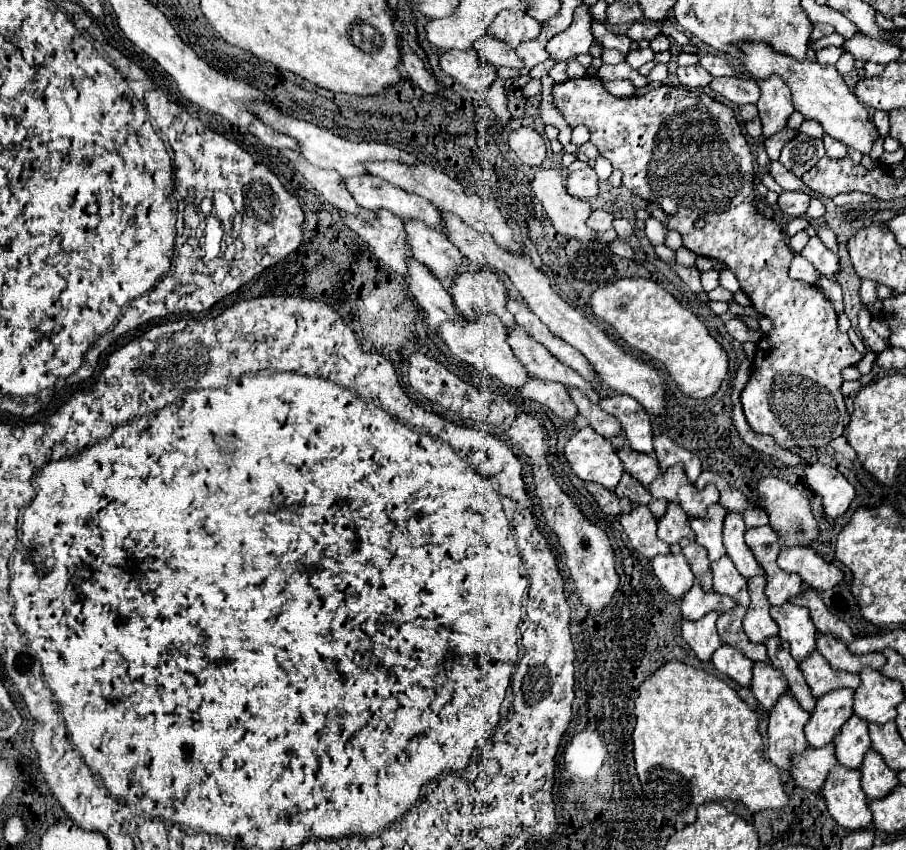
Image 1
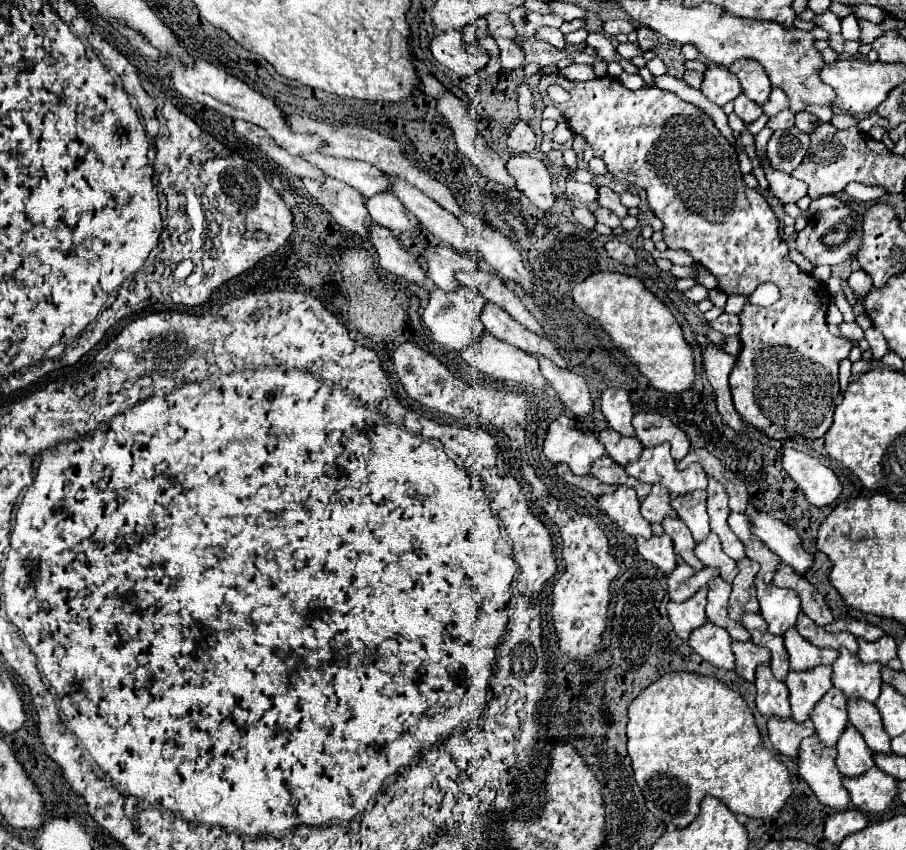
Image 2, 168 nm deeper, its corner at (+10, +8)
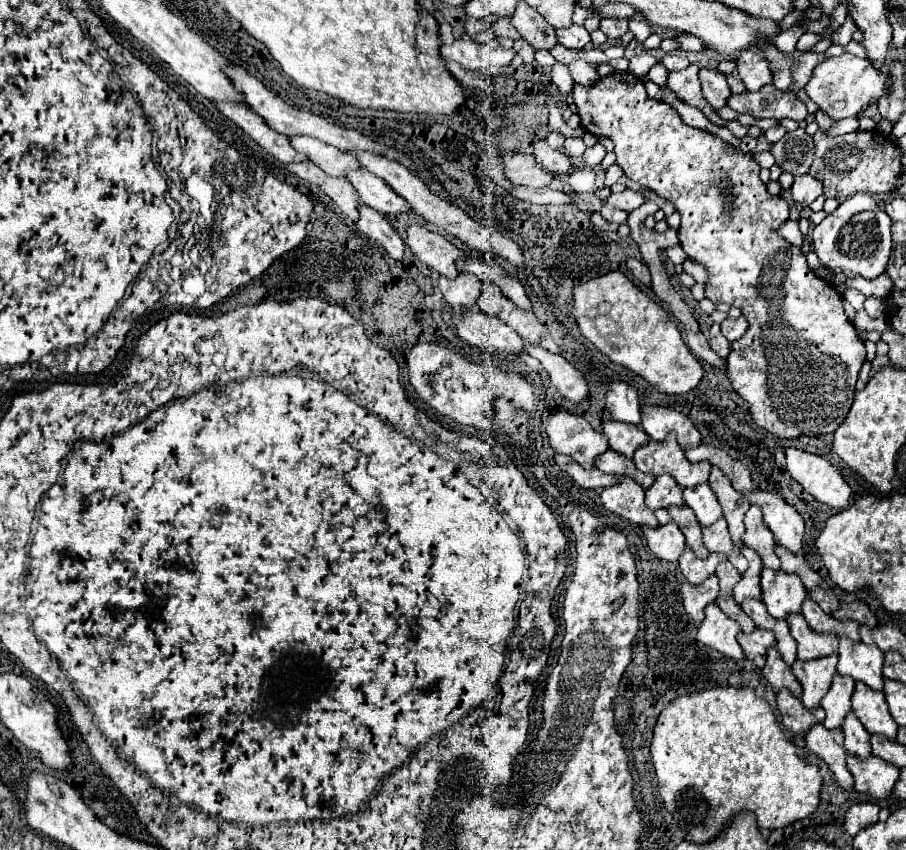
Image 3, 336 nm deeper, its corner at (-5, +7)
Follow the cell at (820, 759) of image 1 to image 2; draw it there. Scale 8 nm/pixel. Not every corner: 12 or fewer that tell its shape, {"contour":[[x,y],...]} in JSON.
{"contour":[[768,719],[774,749],[796,757],[800,739],[814,731],[810,719]]}

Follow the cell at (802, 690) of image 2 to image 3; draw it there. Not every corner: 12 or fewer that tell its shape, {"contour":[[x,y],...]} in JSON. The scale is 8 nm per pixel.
{"contour":[[837,654],[811,662],[795,660],[803,686],[801,702],[819,708],[837,674]]}

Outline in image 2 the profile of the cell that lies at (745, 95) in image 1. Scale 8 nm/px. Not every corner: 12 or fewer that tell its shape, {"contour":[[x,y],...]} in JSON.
{"contour":[[744,95],[734,99],[734,113],[744,121],[756,121],[762,107]]}

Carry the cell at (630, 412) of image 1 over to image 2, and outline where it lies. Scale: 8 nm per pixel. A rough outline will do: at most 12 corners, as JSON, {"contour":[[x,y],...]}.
{"contour":[[624,389],[600,395],[600,411],[614,431],[634,435],[634,411]]}

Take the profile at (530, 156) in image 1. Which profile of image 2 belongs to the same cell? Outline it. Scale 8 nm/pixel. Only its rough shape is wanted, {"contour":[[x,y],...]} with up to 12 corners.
{"contour":[[518,121],[506,141],[510,151],[530,153],[536,147],[532,127]]}

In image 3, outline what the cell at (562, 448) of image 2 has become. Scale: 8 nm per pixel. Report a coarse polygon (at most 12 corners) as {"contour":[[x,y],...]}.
{"contour":[[553,414],[545,430],[553,450],[585,470],[609,450],[583,416]]}

